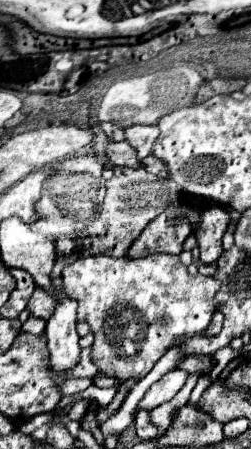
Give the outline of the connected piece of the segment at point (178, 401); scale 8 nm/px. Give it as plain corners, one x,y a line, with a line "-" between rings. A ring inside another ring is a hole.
201,373
191,374
191,376
187,378
187,382
185,382
183,390
181,390
181,392
177,392
177,396
175,396
173,400
169,400
169,402
165,402
165,404
161,404
161,406
157,406
157,408
153,408
153,410
151,410
151,422
153,422
155,426
159,426
159,430
161,430
161,432
165,432
165,430
167,430
167,426
171,424
173,412
187,404
189,394
191,394
191,390
195,388
195,384
197,384
197,380
199,380
200,375

